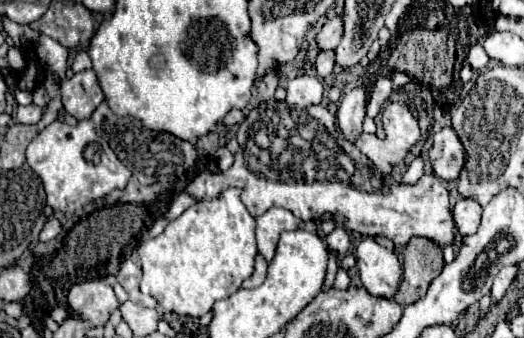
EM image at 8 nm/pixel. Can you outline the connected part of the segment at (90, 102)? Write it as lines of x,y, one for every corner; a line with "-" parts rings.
92,69
76,73
72,79
64,79
60,85
62,105
76,119
90,119
94,109
104,101
104,93
98,87

